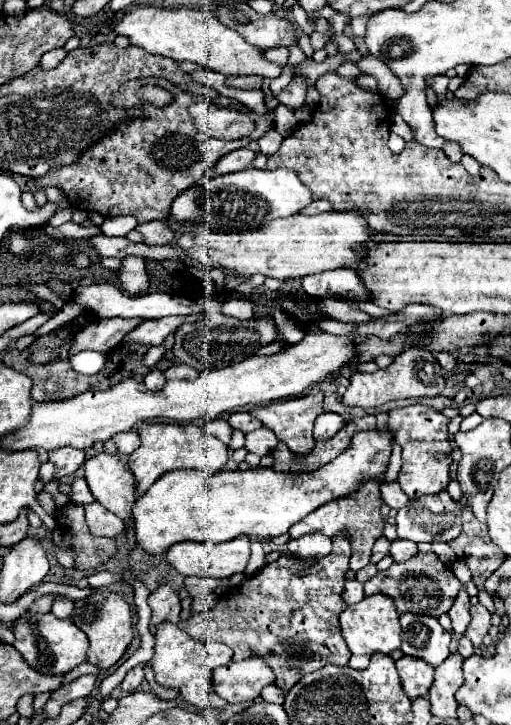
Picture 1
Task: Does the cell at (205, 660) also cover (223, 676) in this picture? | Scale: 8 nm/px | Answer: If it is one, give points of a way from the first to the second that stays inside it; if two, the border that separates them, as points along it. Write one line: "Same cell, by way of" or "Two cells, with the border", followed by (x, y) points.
Two cells, with the border (227, 702), (214, 689), (213, 670), (216, 667), (227, 665), (233, 660)

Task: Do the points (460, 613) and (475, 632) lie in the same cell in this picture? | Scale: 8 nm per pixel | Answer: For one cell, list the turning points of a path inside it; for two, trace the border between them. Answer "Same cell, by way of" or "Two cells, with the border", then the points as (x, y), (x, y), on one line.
Two cells, with the border (465, 634), (466, 629), (468, 628), (468, 625), (471, 621), (471, 606)

